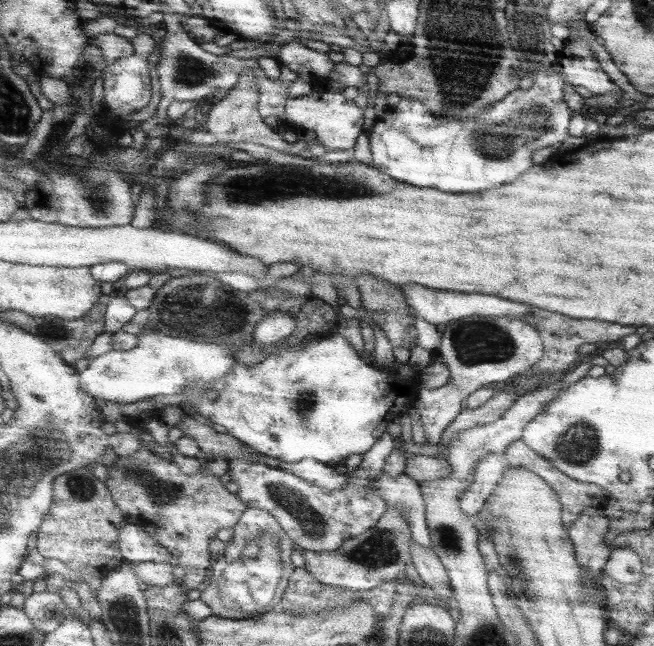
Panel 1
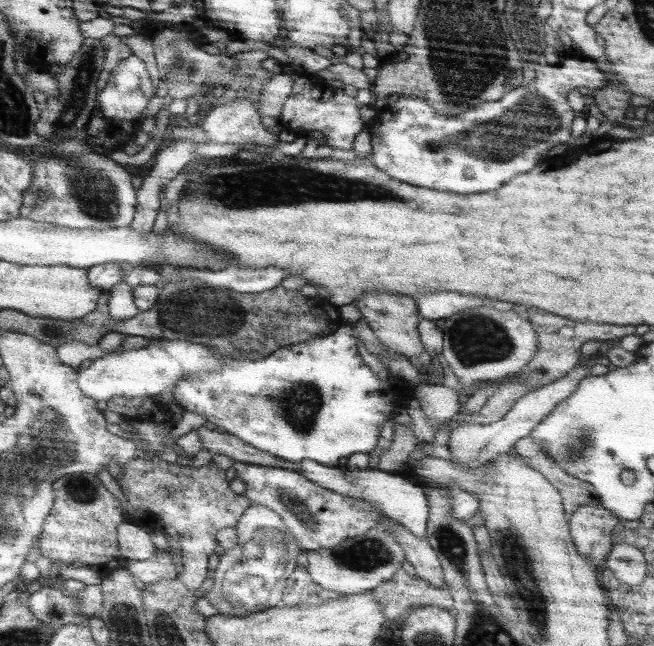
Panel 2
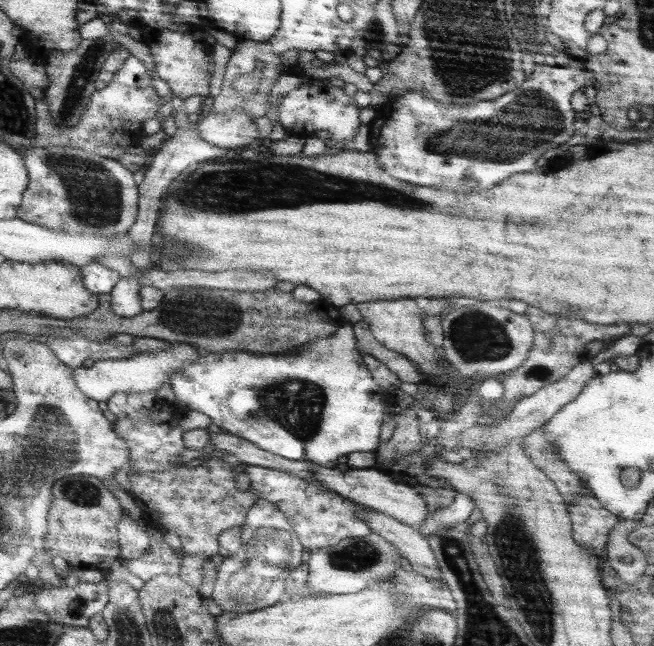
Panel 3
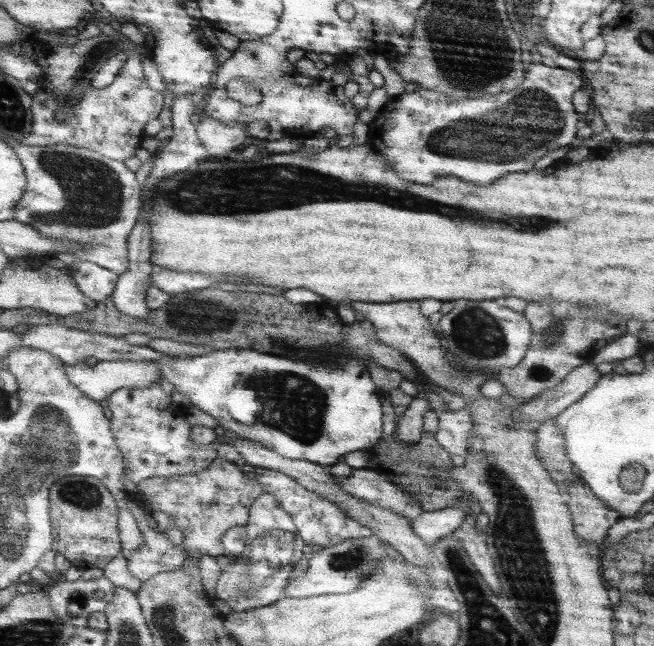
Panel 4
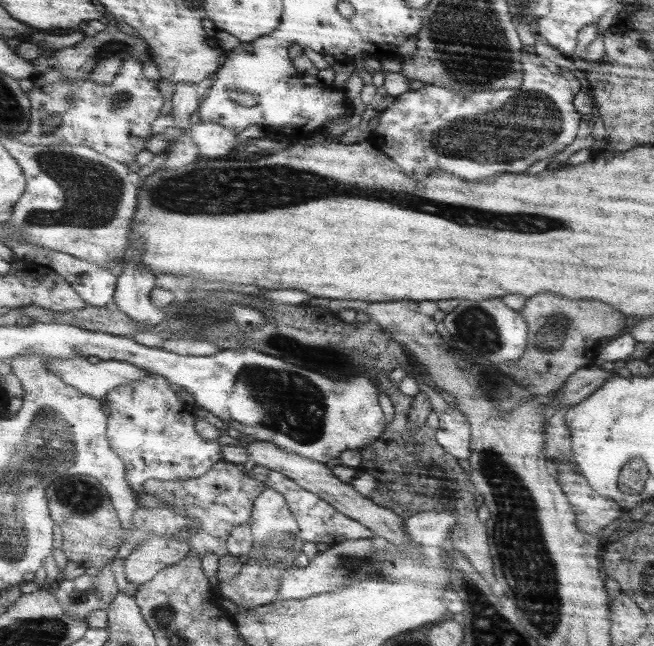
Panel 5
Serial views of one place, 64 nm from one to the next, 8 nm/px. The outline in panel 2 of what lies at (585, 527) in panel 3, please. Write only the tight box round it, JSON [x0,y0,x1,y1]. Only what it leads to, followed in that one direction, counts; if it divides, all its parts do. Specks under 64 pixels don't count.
[568,502,617,568]

